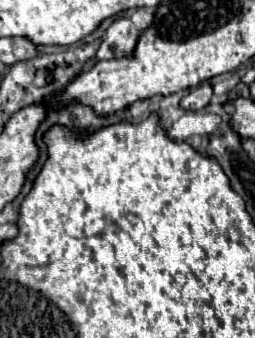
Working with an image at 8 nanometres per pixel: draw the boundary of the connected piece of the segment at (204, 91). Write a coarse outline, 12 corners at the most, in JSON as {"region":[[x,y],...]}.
{"region":[[202,82],[182,98],[184,110],[202,110],[210,104],[212,84]]}

